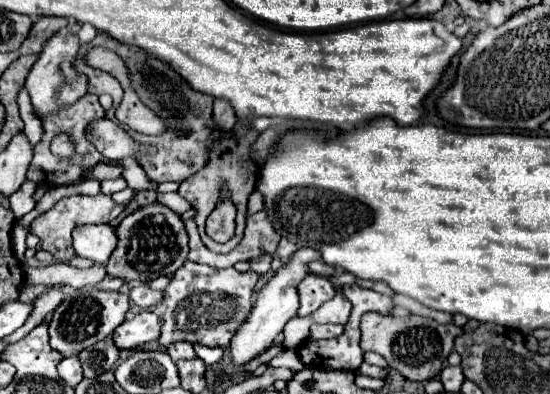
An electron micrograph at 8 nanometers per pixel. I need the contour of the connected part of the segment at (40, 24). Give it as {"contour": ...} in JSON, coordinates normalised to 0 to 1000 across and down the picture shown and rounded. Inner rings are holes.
{"contour":[[[69,43],[65,58],[58,63],[58,79],[51,89],[51,99],[44,104],[44,114],[29,129],[33,140],[51,140],[51,135],[73,135],[80,109],[109,79],[113,63],[120,63],[124,53],[116,43]]]}

